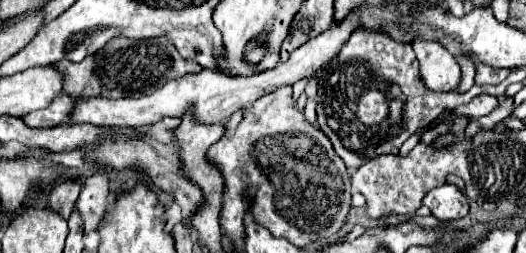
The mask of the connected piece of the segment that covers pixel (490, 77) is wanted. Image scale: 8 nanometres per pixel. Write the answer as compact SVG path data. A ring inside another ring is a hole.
M476 63L476 83L500 83L510 75L510 69L494 69L482 63Z

